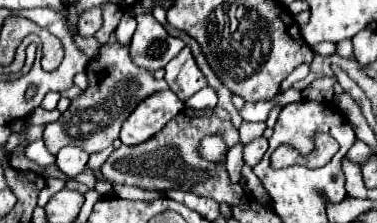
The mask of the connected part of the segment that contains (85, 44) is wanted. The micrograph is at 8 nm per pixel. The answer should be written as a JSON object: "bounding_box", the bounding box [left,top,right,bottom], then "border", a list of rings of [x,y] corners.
{"bounding_box":[75,35,99,59],"border":[[[75,35],[75,43],[77,43],[77,47],[79,47],[89,59],[93,59],[93,57],[97,55],[97,51],[99,51],[97,39],[81,39],[79,35]]]}

